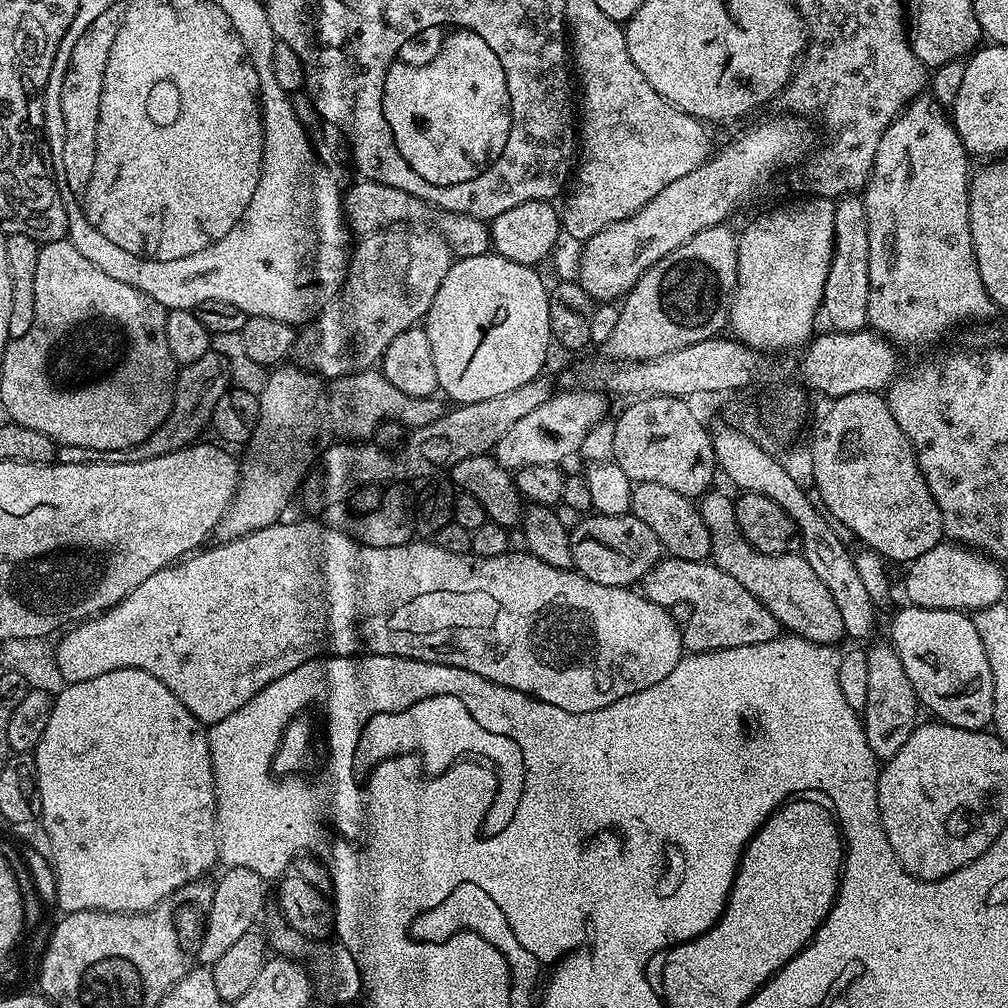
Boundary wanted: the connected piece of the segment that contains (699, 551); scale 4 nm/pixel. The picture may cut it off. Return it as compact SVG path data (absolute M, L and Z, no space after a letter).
M638 482L632 485L630 506L630 515L654 530L654 538L658 538L661 549L667 555L702 561L711 557L710 532L706 530L706 522L702 522L702 514L693 497L678 494L678 490L669 490L666 486L658 486L658 482Z

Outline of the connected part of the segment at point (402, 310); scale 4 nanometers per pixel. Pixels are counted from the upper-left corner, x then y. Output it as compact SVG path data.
M393 226L355 241L348 261L348 276L340 292L311 322L299 329L292 348L299 367L324 378L367 372L383 361L386 346L390 346L402 330L417 327L423 321L454 257L452 247L439 232L420 230L416 226Z

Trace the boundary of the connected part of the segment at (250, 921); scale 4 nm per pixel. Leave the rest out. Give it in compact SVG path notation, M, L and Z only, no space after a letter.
M246 866L224 868L224 877L215 881L212 890L212 901L208 911L208 921L200 943L199 963L211 966L222 958L222 954L242 934L253 931L257 927L256 919L264 912L264 888L266 882L254 870L246 870Z

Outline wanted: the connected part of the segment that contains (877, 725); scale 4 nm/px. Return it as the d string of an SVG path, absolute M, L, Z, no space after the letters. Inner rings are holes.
M884 642L869 647L867 656L867 699L862 711L862 723L870 750L874 750L877 761L886 762L894 758L898 750L902 750L906 738L910 738L910 734L916 729L918 701L914 686L910 686L910 678L906 678L906 670L902 670L902 658L898 658L891 643Z

